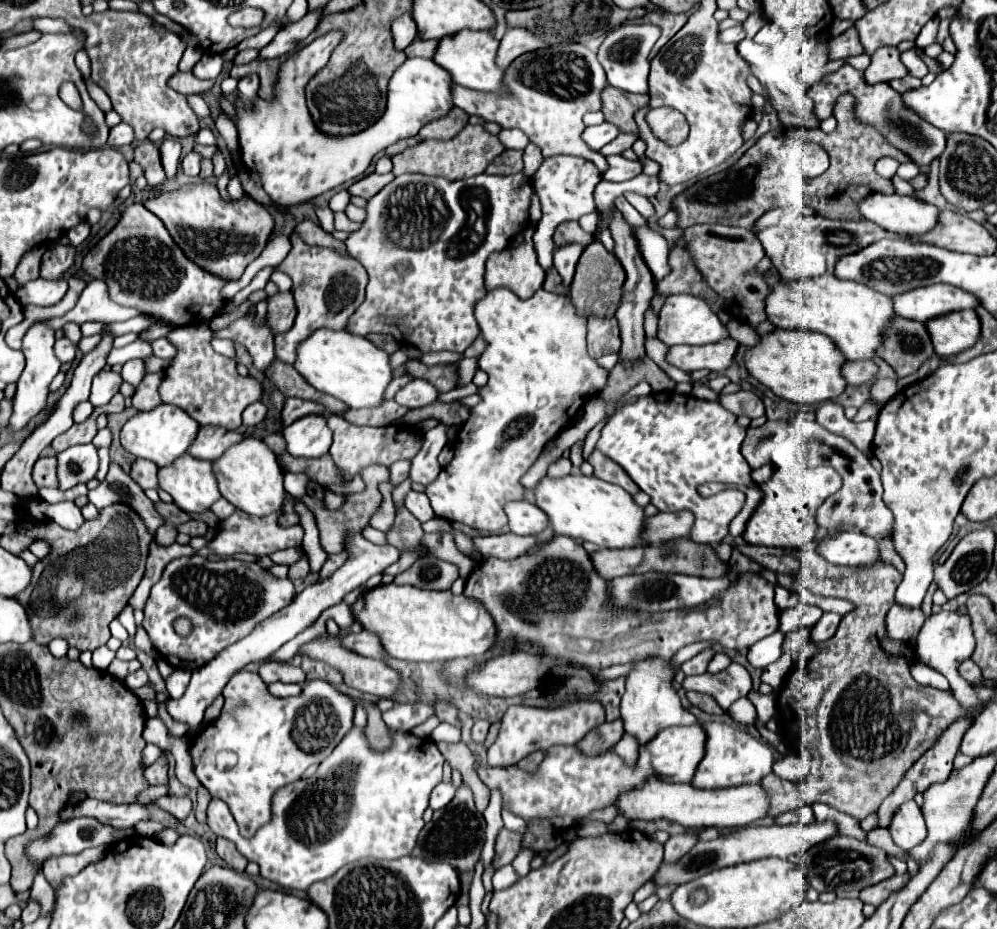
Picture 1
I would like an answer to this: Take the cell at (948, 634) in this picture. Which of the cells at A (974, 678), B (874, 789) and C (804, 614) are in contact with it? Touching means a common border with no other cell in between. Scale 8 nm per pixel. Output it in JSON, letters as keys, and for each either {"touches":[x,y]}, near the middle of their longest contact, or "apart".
{"A":{"touches":[961,675]},"B":{"touches":[961,705]},"C":"apart"}

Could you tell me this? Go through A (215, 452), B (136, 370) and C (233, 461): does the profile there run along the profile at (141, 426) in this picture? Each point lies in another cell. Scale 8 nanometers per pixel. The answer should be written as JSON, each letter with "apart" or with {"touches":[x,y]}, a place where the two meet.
{"A":{"touches":[193,440]},"B":"apart","C":"apart"}

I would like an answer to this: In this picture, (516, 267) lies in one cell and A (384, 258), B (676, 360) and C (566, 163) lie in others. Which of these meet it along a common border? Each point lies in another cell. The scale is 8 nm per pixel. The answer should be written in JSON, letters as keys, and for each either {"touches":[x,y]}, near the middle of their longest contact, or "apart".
{"A":{"touches":[485,264]},"B":"apart","C":{"touches":[535,249]}}

